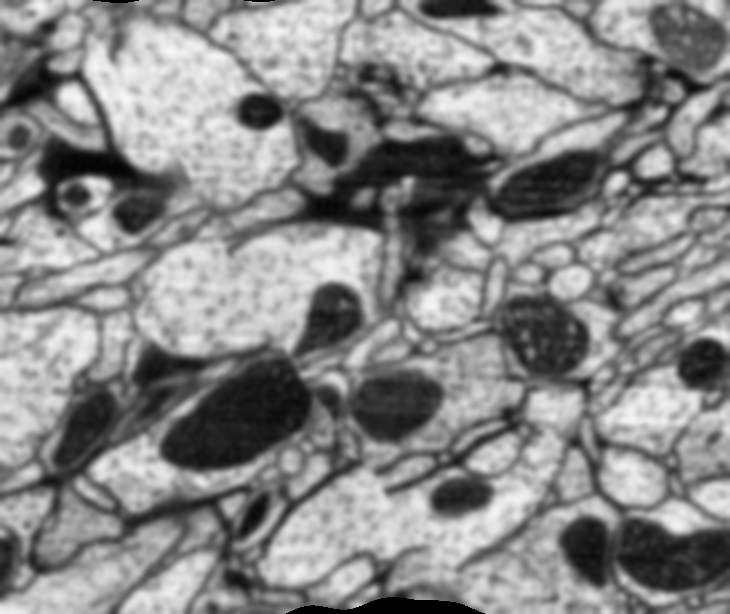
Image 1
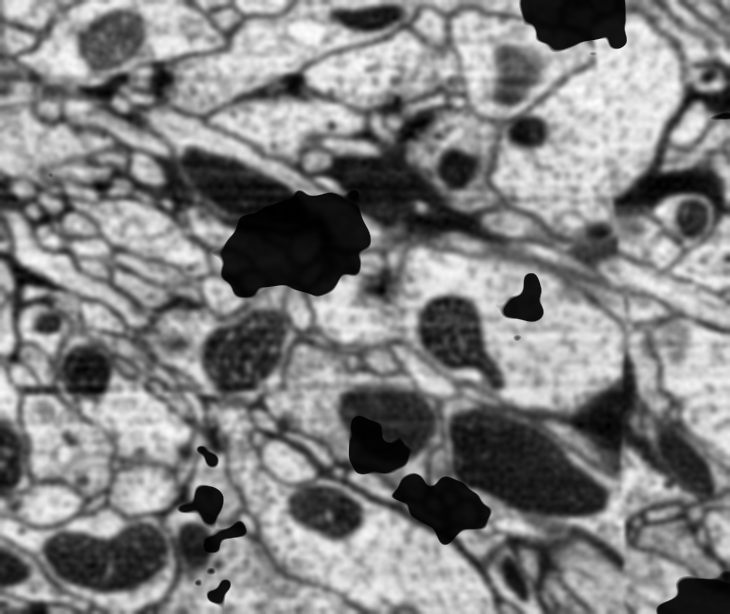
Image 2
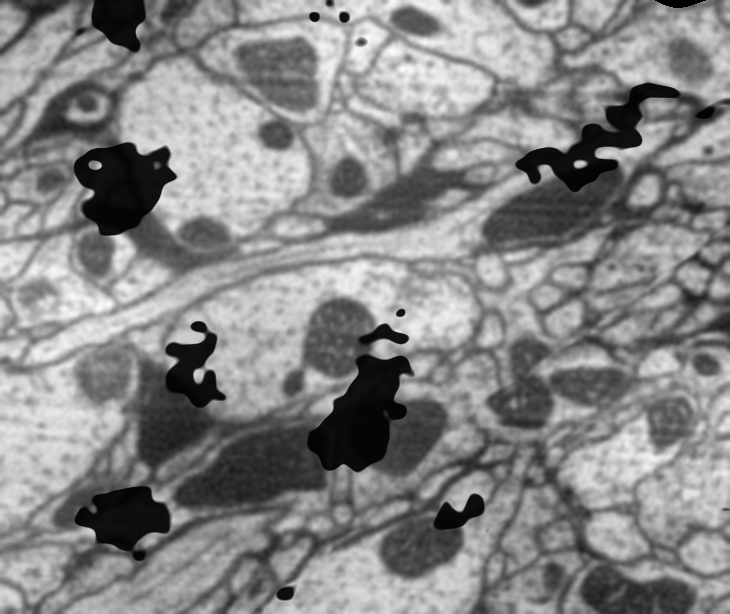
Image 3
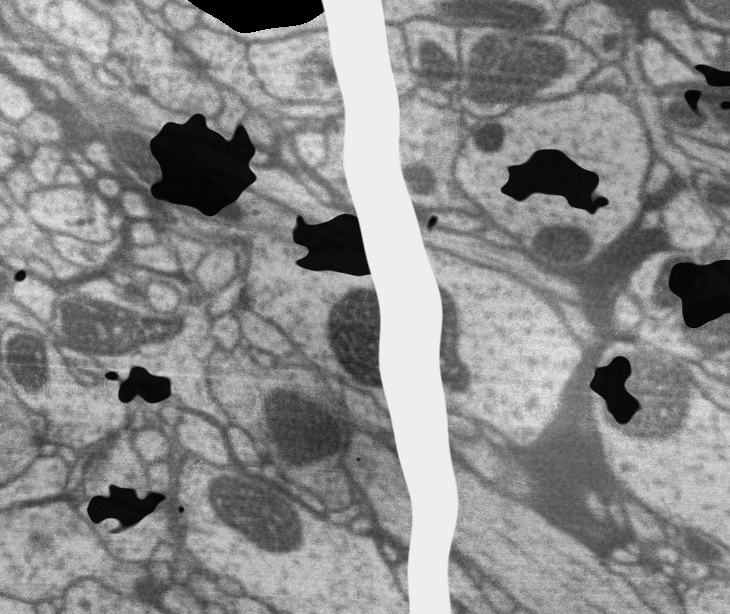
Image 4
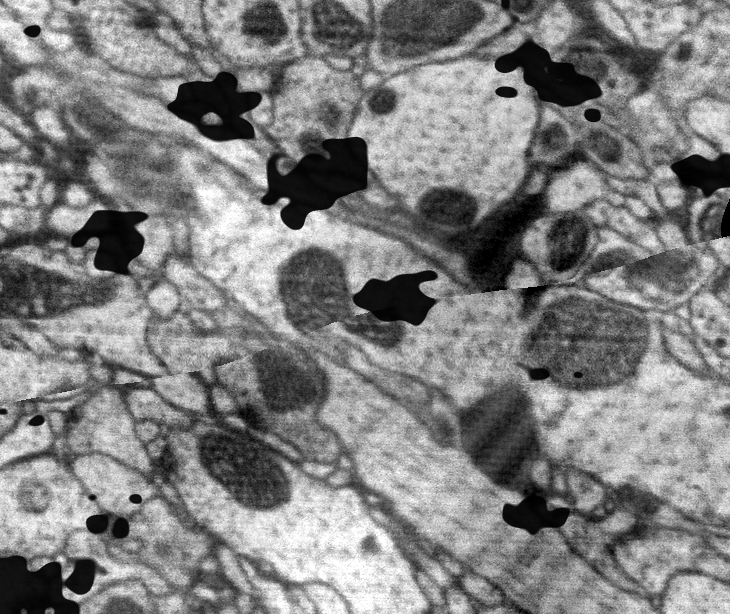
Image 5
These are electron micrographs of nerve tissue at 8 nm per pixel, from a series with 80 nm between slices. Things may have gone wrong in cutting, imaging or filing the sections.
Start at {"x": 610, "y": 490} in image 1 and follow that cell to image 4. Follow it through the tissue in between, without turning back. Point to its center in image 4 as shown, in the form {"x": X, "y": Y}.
{"x": 46, "y": 478}

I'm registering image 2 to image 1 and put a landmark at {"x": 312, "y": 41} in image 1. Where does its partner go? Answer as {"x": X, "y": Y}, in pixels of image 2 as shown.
{"x": 487, "y": 57}

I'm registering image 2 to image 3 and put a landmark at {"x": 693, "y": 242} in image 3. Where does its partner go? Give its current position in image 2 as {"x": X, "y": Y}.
{"x": 99, "y": 221}

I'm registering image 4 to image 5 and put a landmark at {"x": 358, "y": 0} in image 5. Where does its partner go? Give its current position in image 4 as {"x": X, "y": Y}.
{"x": 456, "y": 40}

